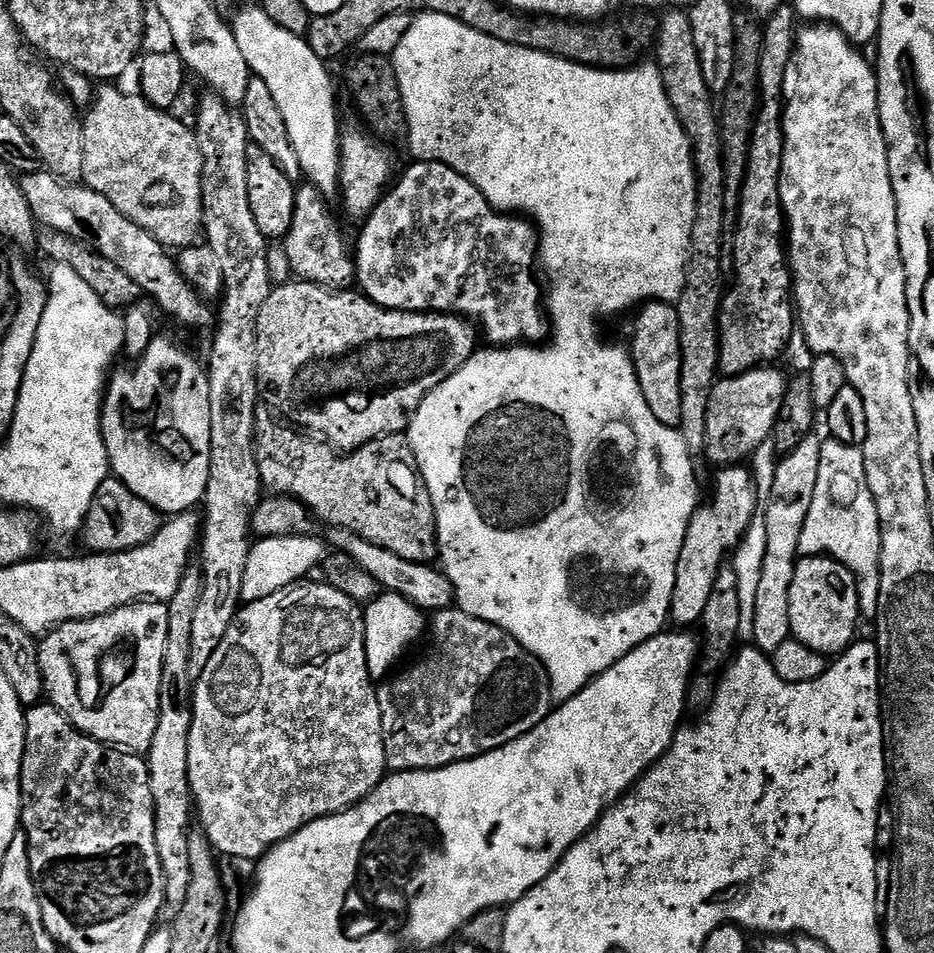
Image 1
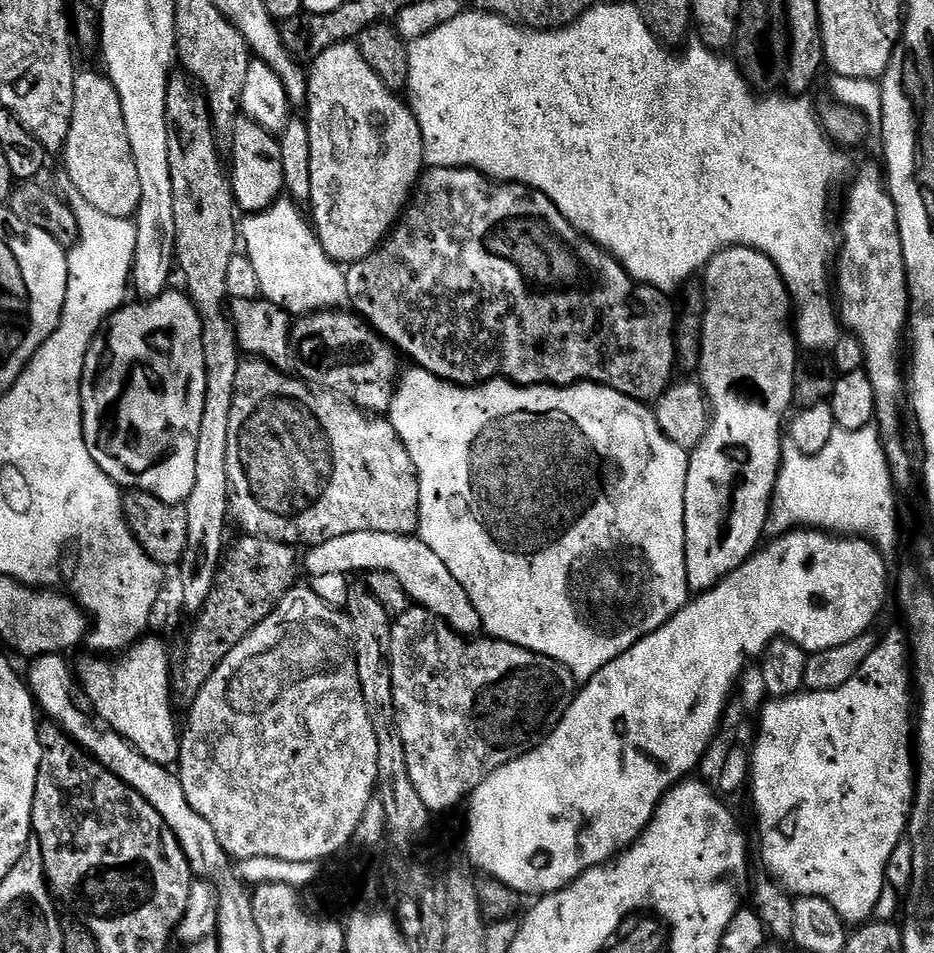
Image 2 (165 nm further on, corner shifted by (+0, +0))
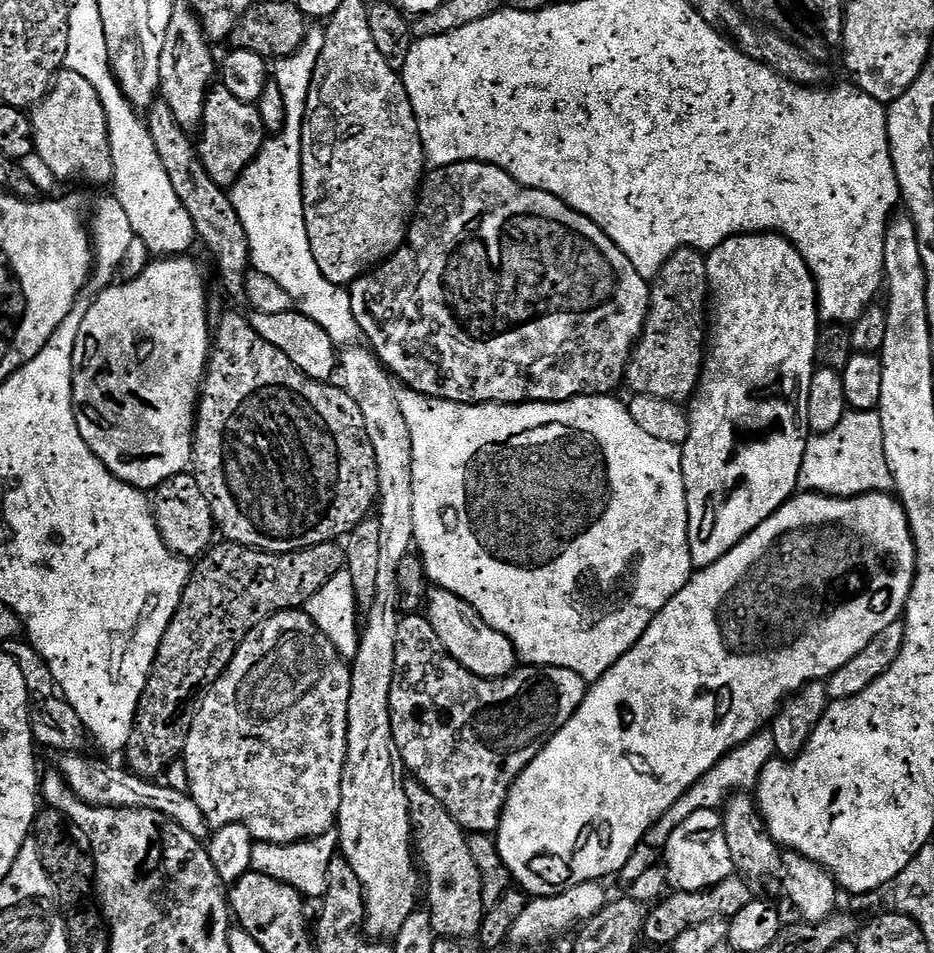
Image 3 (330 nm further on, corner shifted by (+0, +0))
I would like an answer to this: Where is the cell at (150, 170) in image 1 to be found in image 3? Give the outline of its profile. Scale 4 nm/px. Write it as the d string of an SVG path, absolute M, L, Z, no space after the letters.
M69 68L57 72L51 91L31 109L30 115L35 152L42 162L46 162L46 166L50 166L57 181L80 179L88 184L111 185L112 155L106 110L102 110L102 98L98 98L98 90L94 90L94 86L90 86L82 74L74 74L74 70Z

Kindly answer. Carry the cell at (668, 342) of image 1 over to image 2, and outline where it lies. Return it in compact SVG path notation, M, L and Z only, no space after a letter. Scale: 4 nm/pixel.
M428 168L416 181L407 208L400 214L391 232L380 247L364 260L347 265L344 277L351 307L367 320L393 348L404 352L418 368L425 368L447 384L475 386L487 384L501 376L514 384L531 386L550 384L567 388L569 384L606 384L641 402L655 402L673 383L672 367L677 367L676 325L678 312L672 309L667 295L658 288L640 284L604 248L600 248L566 222L566 218L536 188L524 184L506 184L488 179L473 168Z

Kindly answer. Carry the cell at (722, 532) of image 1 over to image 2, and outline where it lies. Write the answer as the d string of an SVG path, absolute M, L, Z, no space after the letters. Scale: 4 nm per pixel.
M725 248L703 269L703 276L698 380L708 397L710 419L702 442L691 449L688 458L684 525L686 578L692 594L708 592L735 568L745 564L757 551L760 536L765 535L768 507L772 505L772 492L780 473L782 433L788 407L794 404L792 391L798 363L792 298L782 274L766 254L756 248Z

